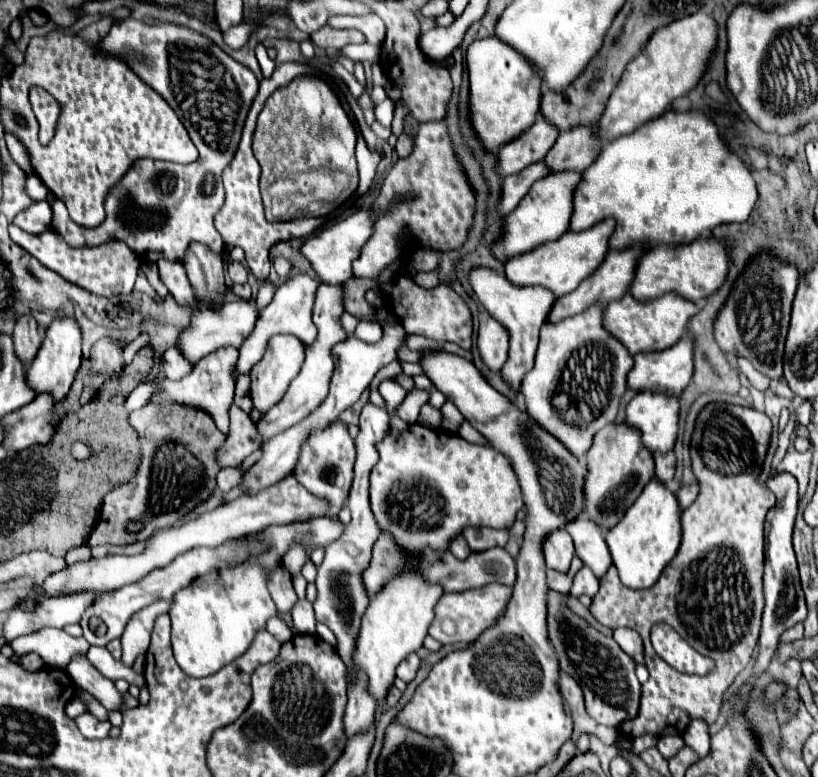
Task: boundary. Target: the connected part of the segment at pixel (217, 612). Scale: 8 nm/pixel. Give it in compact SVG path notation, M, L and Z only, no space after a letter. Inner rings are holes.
M315 518L305 522L291 522L291 524L271 524L261 532L253 532L243 536L245 542L259 542L267 546L261 554L249 554L237 568L225 568L225 572L209 572L209 576L201 576L201 580L189 584L189 588L181 588L177 596L173 596L173 608L169 608L169 616L173 620L171 642L177 664L187 676L209 676L221 670L225 664L233 662L241 656L253 636L265 630L265 624L271 616L277 614L277 606L267 590L269 574L281 564L283 556L291 548L291 542L303 546L307 554L315 548L325 548L341 536L345 524L333 518Z

